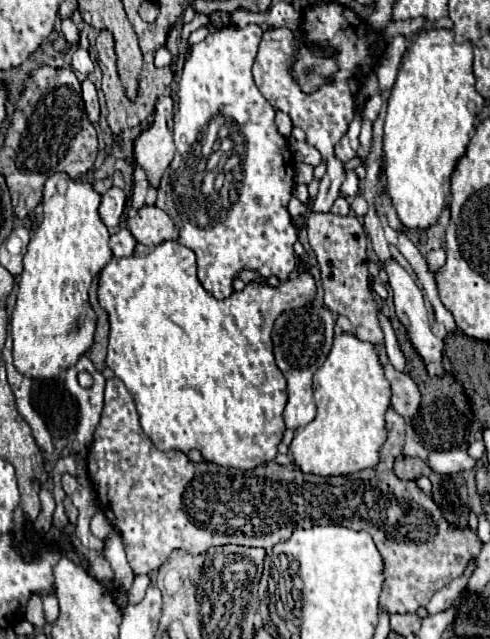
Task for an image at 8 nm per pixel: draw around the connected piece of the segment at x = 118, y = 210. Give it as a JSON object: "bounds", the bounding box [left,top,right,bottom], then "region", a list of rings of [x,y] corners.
{"bounds":[99,186,125,230],"region":[[[111,186],[105,194],[103,194],[103,200],[101,200],[101,206],[99,206],[99,216],[103,220],[103,224],[111,230],[111,228],[117,228],[119,226],[119,220],[121,220],[121,214],[125,210],[125,192],[117,186]]]}

